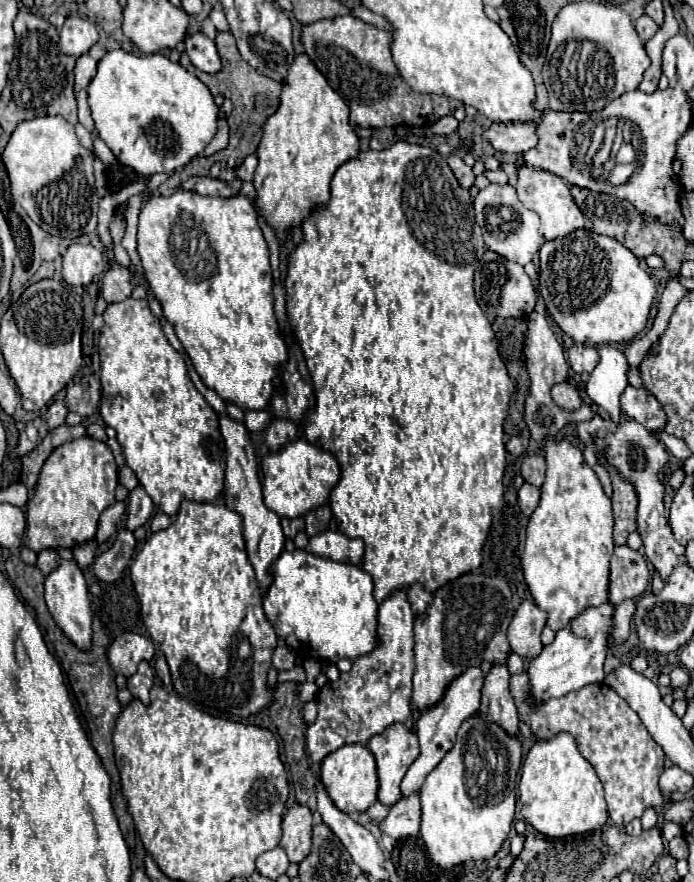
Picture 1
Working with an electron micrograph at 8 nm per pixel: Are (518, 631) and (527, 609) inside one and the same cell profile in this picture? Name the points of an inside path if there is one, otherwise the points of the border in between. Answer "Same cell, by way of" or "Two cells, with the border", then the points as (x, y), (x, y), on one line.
Same cell, by way of (524, 620)

